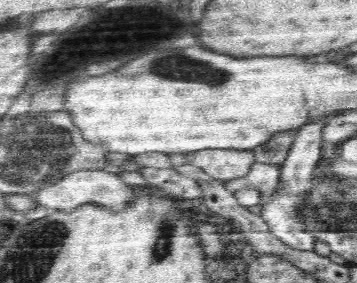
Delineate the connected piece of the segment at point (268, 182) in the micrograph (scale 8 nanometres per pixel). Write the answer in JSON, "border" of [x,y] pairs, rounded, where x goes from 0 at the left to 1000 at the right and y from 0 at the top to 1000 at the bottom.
{"border":[[[711,572],[700,608],[678,629],[627,640],[627,657],[639,675],[714,664],[731,686],[731,721],[745,721],[762,707],[762,686],[779,671],[784,650],[784,583],[734,580]]]}

